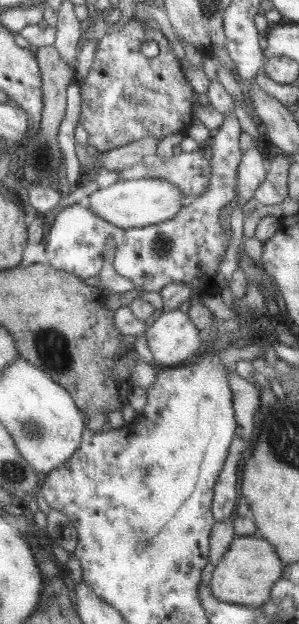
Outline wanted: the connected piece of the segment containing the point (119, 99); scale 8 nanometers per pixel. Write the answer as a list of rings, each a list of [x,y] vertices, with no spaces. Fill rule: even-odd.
[[[131,18],[119,29],[111,28],[97,43],[92,64],[86,76],[79,81],[81,86],[81,127],[87,132],[86,145],[95,147],[99,152],[136,142],[149,136],[158,141],[167,134],[187,131],[192,124],[192,92],[189,82],[182,74],[179,59],[169,48],[167,39],[159,29],[151,29],[149,23]],[[154,41],[158,47],[155,57],[146,57],[139,50],[143,42]]]

